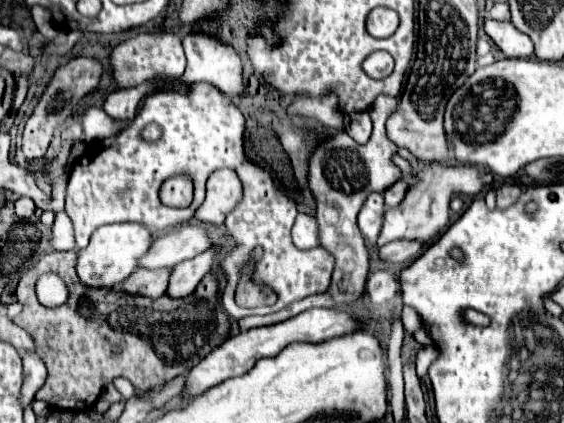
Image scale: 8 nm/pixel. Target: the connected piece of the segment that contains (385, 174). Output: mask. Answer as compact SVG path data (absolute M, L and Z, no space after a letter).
M393 99L393 105L381 105L379 107L379 119L377 119L377 139L369 141L365 145L355 143L347 131L335 131L327 139L323 139L315 151L307 159L307 177L309 177L309 189L315 197L317 205L317 225L319 225L319 245L327 249L335 257L335 269L333 269L333 279L329 289L323 293L311 295L307 299L295 301L293 305L265 315L265 317L245 317L239 321L241 329L251 329L251 327L263 327L263 325L273 325L281 323L289 317L299 315L305 309L311 307L347 307L353 301L357 301L365 289L365 279L369 271L369 253L365 247L365 239L357 227L357 213L361 205L365 203L367 195L373 191L383 193L389 185L393 185L399 177L401 171L391 163L391 157L397 153L397 145L389 143L387 133L385 133L385 121L393 113L397 105L397 99Z

